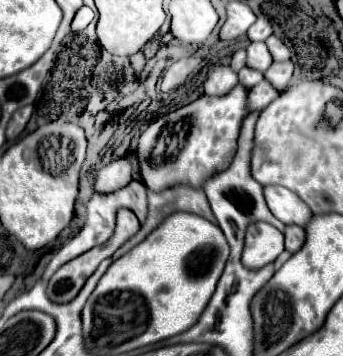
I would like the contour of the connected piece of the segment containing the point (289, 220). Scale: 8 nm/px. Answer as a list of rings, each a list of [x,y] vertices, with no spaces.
[[[265,186],[265,200],[269,210],[283,222],[283,224],[297,224],[305,226],[313,212],[309,206],[291,190],[281,186]]]

